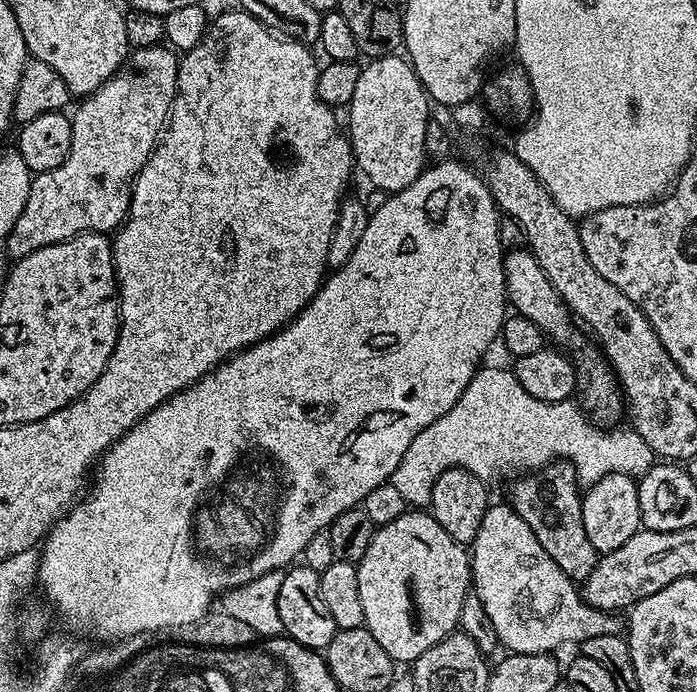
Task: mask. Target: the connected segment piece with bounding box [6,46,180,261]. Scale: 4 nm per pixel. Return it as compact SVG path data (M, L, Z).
M167 46L137 48L105 84L98 86L98 90L77 103L80 105L77 106L76 113L71 113L70 116L70 154L66 154L62 166L49 172L35 173L31 177L32 185L29 186L26 206L22 208L18 220L8 232L6 244L13 261L20 260L34 250L42 250L42 246L69 240L82 232L112 234L123 225L128 219L128 207L132 205L136 176L152 157L156 142L168 123L168 114L176 97L179 65L177 53Z

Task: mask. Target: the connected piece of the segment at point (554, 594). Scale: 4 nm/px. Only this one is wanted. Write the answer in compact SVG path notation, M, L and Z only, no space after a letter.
M493 503L482 518L482 526L478 526L478 534L470 545L472 562L472 582L478 598L482 598L482 606L486 606L486 615L494 626L494 634L498 634L501 645L509 653L538 654L539 652L555 653L555 648L563 644L579 646L586 638L598 638L598 634L621 635L626 628L623 615L603 612L584 603L584 597L577 581L571 580L542 550L542 542L534 538L534 530L522 522L522 518L513 510L511 503Z

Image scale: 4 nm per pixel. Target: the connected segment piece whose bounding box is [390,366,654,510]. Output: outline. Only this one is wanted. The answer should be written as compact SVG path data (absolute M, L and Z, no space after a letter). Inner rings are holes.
M484 366L476 371L462 398L458 398L458 402L454 402L454 406L450 406L450 410L446 410L442 418L430 422L430 426L426 426L426 430L422 430L422 434L418 434L418 438L410 442L406 454L402 454L402 462L398 462L398 470L394 470L390 483L402 493L405 505L424 510L431 505L434 482L451 468L465 468L478 479L493 482L492 480L498 479L499 476L512 478L517 474L531 473L543 468L545 464L553 463L557 458L563 458L575 468L577 481L584 486L598 482L598 478L615 472L639 478L647 468L652 467L654 454L635 430L627 431L623 432L620 426L609 430L593 422L583 407L571 399L553 404L542 402L522 390L522 382L518 382L515 371L508 369L507 372L504 368Z

